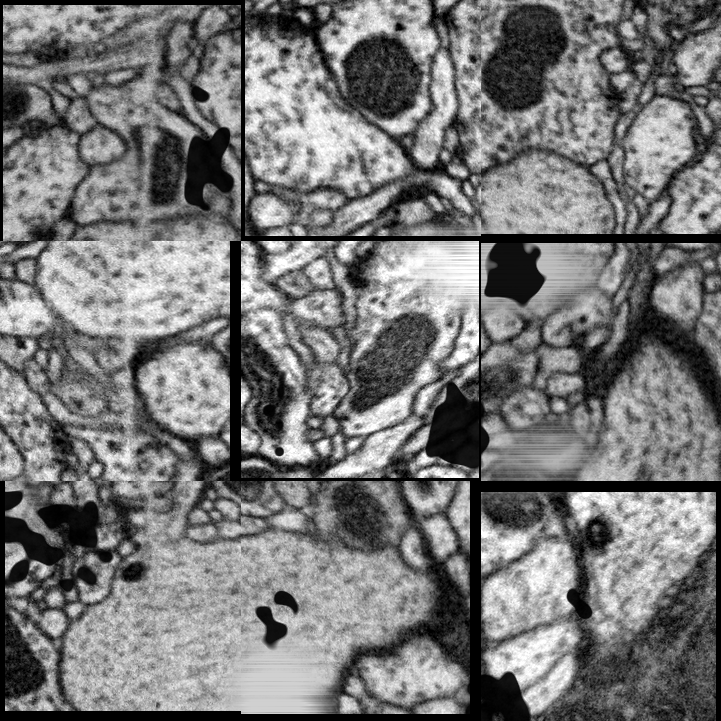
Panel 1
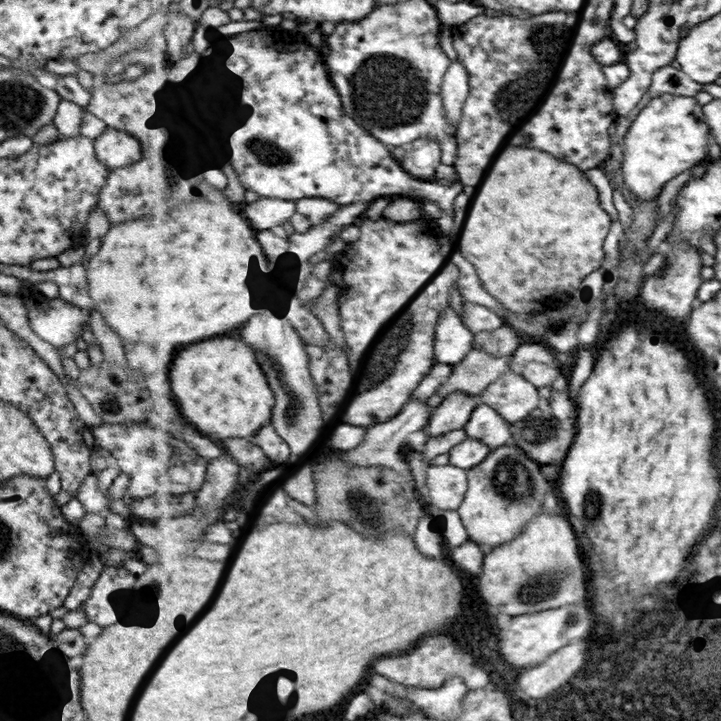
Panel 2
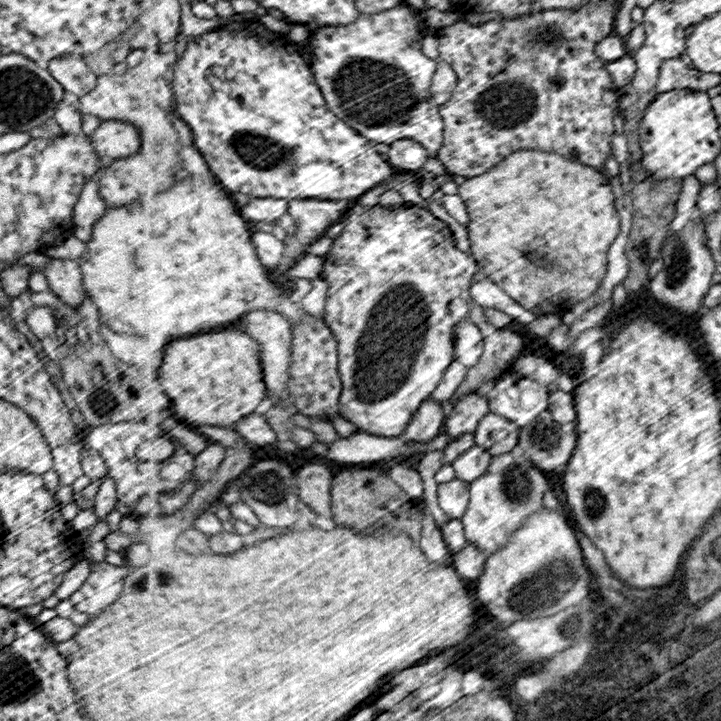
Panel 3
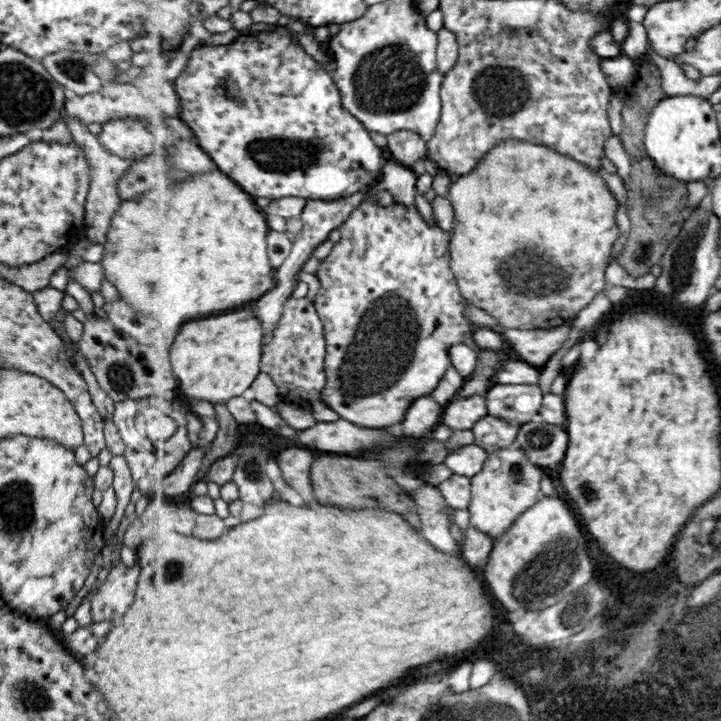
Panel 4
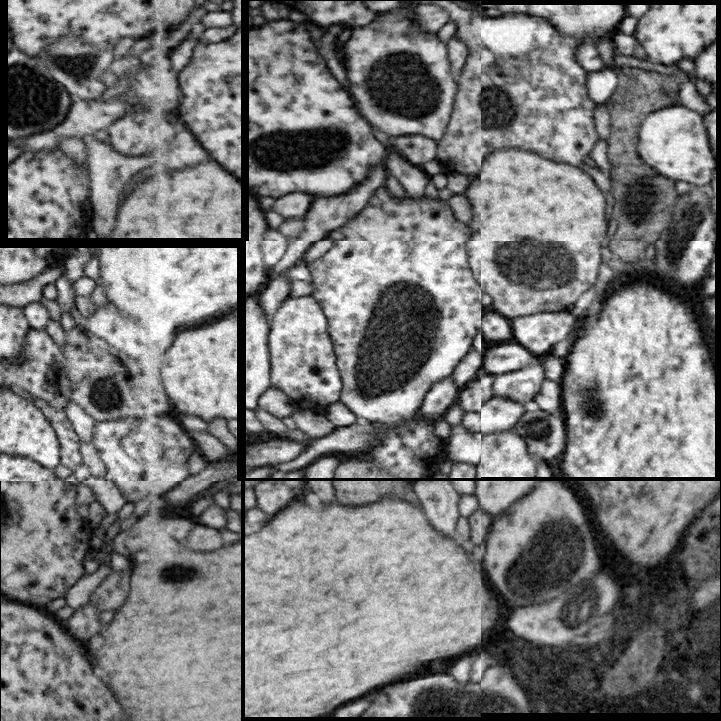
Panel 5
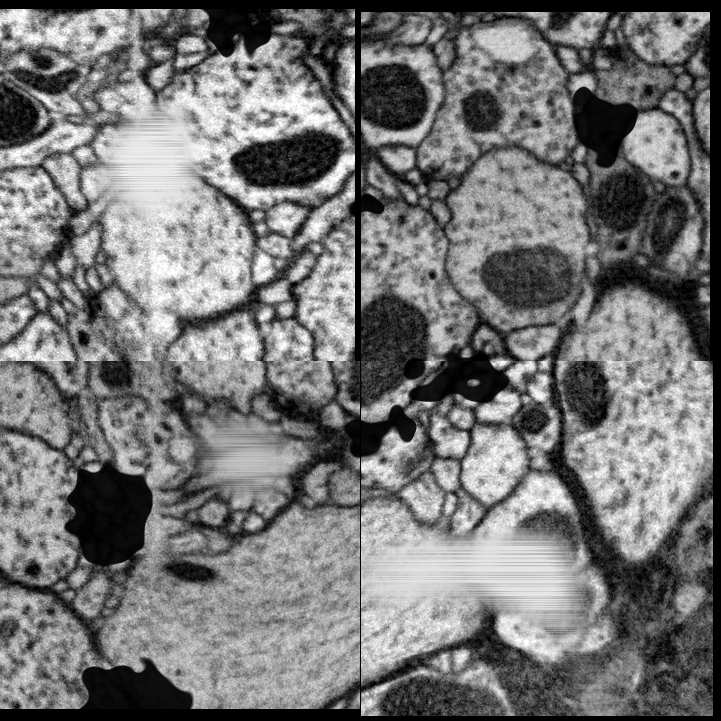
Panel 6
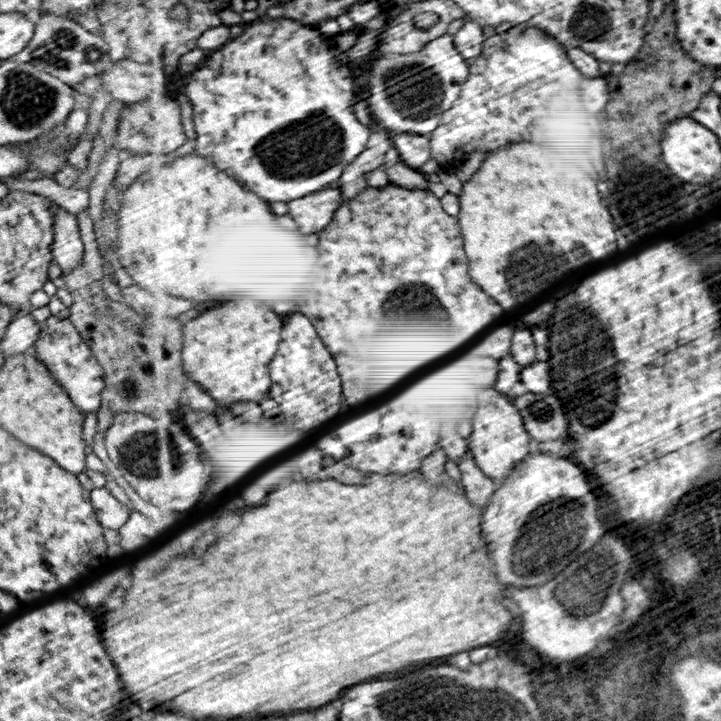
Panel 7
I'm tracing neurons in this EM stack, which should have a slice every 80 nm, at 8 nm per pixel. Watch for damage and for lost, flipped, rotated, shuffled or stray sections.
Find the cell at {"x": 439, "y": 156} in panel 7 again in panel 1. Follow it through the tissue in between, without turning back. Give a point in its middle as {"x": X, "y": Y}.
{"x": 531, "y": 73}

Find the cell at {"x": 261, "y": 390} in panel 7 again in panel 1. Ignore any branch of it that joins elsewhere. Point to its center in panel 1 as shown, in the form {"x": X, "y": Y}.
{"x": 190, "y": 393}

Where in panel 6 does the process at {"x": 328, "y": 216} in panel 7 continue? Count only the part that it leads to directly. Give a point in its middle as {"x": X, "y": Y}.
{"x": 289, "y": 219}

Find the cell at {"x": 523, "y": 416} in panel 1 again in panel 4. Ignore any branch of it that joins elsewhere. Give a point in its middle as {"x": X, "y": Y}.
{"x": 520, "y": 404}

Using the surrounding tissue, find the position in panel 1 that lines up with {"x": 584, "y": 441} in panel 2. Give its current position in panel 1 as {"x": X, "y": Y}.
{"x": 599, "y": 451}

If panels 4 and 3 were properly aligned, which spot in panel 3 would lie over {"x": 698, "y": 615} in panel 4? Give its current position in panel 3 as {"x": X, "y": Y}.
{"x": 701, "y": 633}

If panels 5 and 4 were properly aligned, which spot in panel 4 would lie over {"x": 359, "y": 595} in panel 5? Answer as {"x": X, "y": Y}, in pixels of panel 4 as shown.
{"x": 355, "y": 597}

